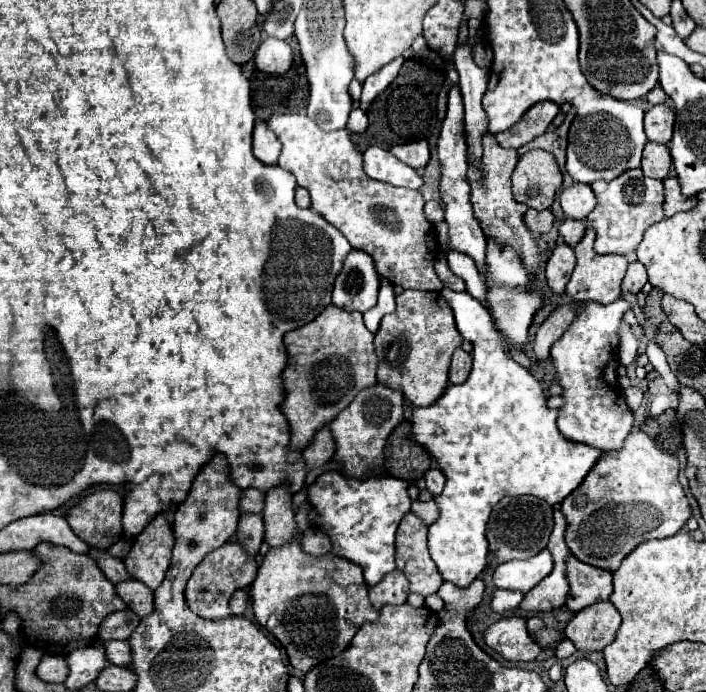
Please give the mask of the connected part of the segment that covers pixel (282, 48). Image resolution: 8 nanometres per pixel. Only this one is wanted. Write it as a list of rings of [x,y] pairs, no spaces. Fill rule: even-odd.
[[[267,37],[255,53],[255,65],[263,73],[283,75],[291,69],[291,63],[293,63],[293,51],[281,39]]]

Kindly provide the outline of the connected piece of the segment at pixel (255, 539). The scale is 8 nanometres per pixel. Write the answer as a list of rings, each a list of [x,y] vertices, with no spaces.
[[[243,513],[239,519],[239,527],[237,527],[237,539],[239,543],[251,553],[257,555],[261,541],[263,541],[263,515],[261,513]]]

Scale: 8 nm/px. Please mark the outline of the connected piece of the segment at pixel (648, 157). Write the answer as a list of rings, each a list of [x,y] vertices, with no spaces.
[[[649,141],[643,149],[643,161],[641,161],[643,173],[653,179],[663,179],[667,177],[669,167],[671,167],[671,155],[667,145]]]

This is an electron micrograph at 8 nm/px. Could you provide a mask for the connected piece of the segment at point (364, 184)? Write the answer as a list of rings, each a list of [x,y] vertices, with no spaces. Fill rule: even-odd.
[[[299,113],[273,115],[265,123],[283,145],[279,167],[295,175],[297,185],[309,191],[311,207],[319,215],[323,215],[331,225],[335,225],[349,239],[353,249],[365,251],[367,255],[373,257],[377,273],[381,277],[385,277],[387,281],[393,281],[395,285],[401,285],[403,289],[439,291],[443,287],[437,273],[433,271],[433,261],[435,261],[435,255],[439,253],[437,241],[435,241],[435,229],[423,215],[425,199],[421,197],[419,191],[395,187],[395,185],[371,179],[363,171],[363,153],[355,147],[347,129],[325,133],[307,115],[299,115]]]

